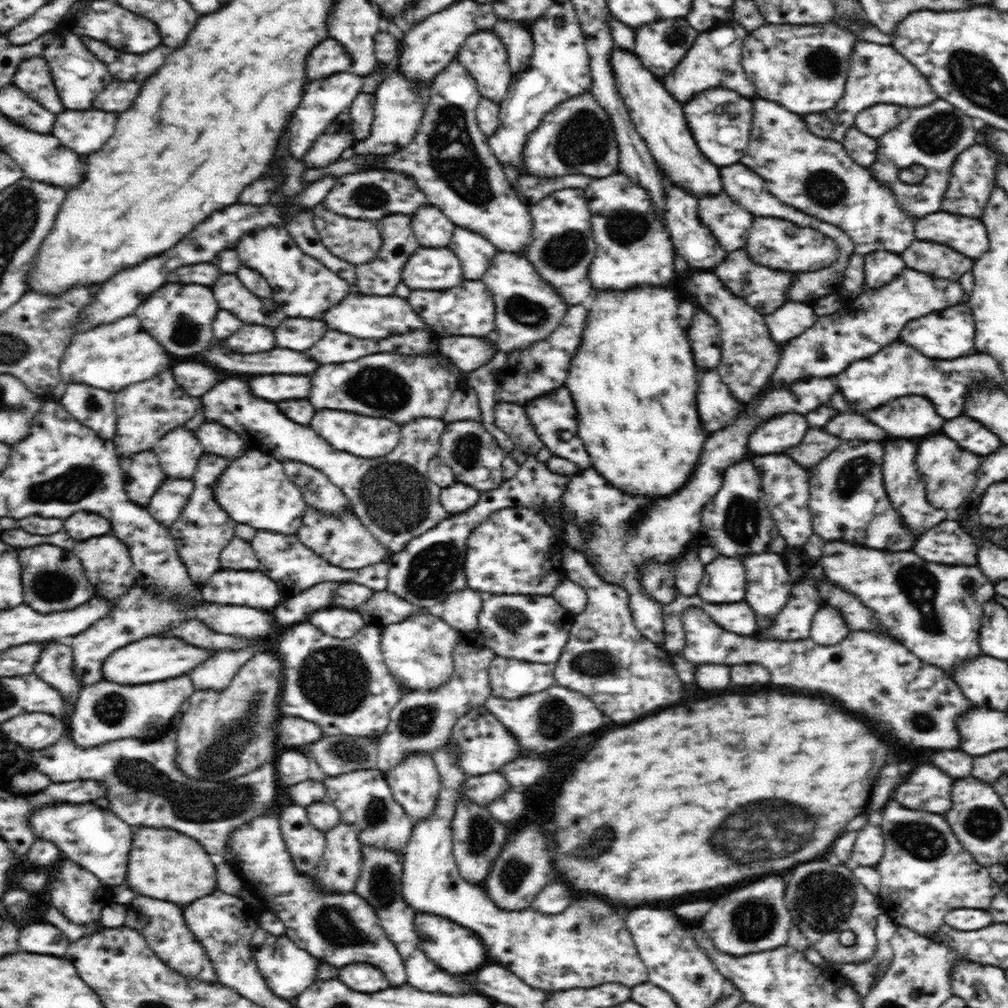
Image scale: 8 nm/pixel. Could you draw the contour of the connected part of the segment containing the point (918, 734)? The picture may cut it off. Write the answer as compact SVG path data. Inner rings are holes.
M688 608L682 612L682 618L679 626L680 637L682 646L686 642L684 648L680 648L682 656L688 660L688 662L694 662L694 664L726 664L726 666L732 666L732 664L762 664L764 668L768 668L768 672L772 674L772 682L776 686L784 686L784 688L790 688L790 690L796 690L800 694L816 694L816 696L832 696L836 700L842 702L842 708L866 718L868 722L872 724L878 724L878 726L888 726L888 732L894 740L902 742L902 744L910 744L910 746L916 746L916 748L938 748L938 750L958 750L960 746L960 733L958 733L958 718L964 716L972 706L968 697L964 695L961 689L957 686L957 683L953 678L946 674L941 668L932 666L922 662L915 654L912 654L902 643L899 643L888 635L882 635L882 633L868 632L868 631L850 631L848 636L844 637L838 644L835 645L820 645L816 644L811 638L796 640L796 642L780 642L780 640L754 640L754 638L748 638L748 636L736 636L734 632L726 632L722 630L718 624L712 624L712 620L706 616L706 614L698 608Z

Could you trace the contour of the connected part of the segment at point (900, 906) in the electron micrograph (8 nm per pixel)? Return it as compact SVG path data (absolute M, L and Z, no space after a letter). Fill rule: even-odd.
M896 800L884 806L880 820L884 854L875 869L880 872L878 897L882 912L898 926L928 936L935 933L945 916L955 908L988 910L990 898L1000 892L986 866L978 864L954 835L943 815L908 810Z

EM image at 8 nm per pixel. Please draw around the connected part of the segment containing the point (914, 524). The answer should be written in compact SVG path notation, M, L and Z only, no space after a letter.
M892 440L892 442L888 442L884 446L886 452L884 452L881 469L884 486L894 510L902 516L902 522L906 526L910 526L916 536L922 536L926 530L930 530L932 526L936 526L938 522L946 519L946 516L950 517L950 513L944 509L934 508L927 501L925 482L916 464L917 448L918 440Z

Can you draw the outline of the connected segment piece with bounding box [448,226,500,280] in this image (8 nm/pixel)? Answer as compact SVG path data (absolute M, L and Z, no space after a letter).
M455 226L448 248L460 258L466 280L480 280L490 266L492 257L500 252L491 242L484 240L481 234L461 226Z

